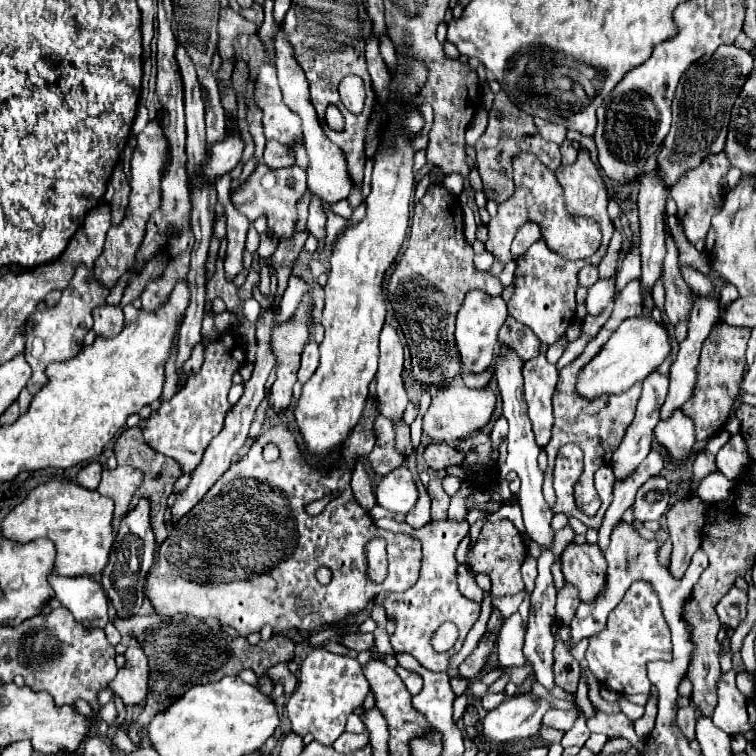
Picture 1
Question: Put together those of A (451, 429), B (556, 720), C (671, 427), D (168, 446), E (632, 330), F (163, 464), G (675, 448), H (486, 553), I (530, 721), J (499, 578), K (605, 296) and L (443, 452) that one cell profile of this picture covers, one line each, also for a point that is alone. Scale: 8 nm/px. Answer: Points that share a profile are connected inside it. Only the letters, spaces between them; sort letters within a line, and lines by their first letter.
A
B
C G
D
E
F
H J
I
K
L

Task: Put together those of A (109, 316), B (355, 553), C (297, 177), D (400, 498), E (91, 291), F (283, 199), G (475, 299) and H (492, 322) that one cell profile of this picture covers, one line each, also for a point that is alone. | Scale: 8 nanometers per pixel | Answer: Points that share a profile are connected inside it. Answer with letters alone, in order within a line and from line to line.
A
B
C F
D
E
G H

